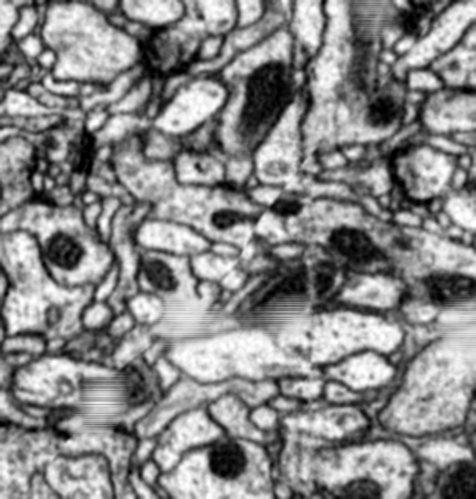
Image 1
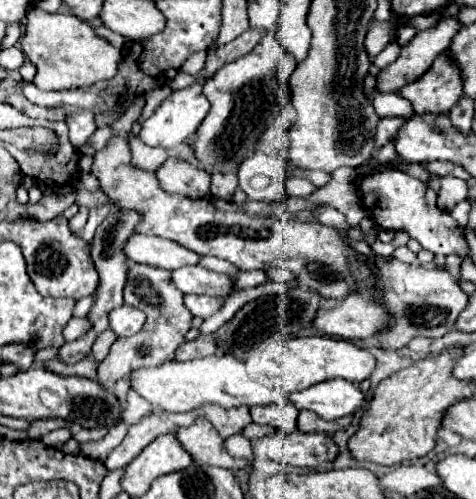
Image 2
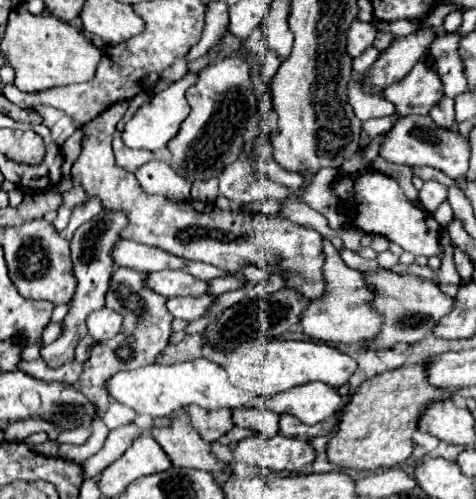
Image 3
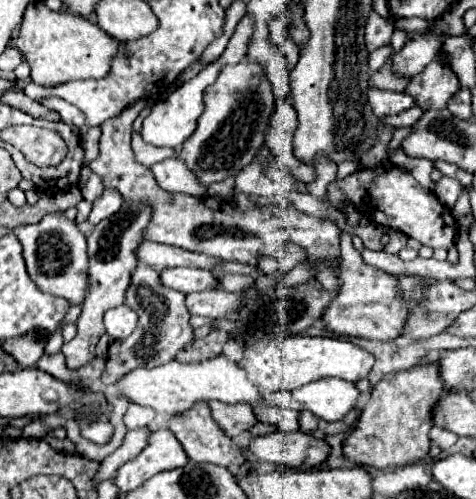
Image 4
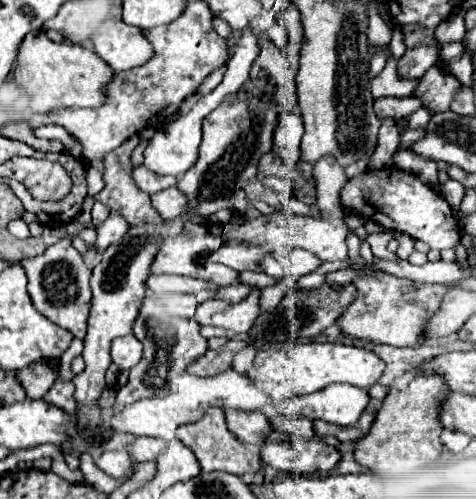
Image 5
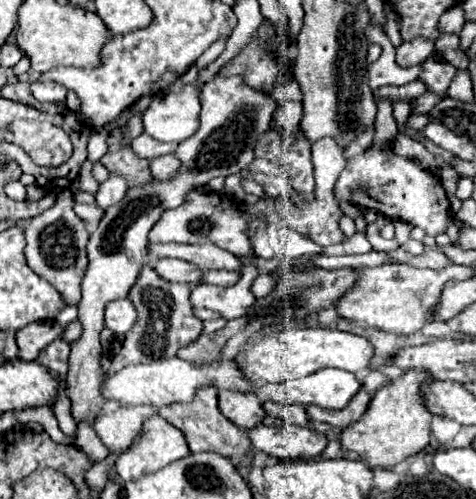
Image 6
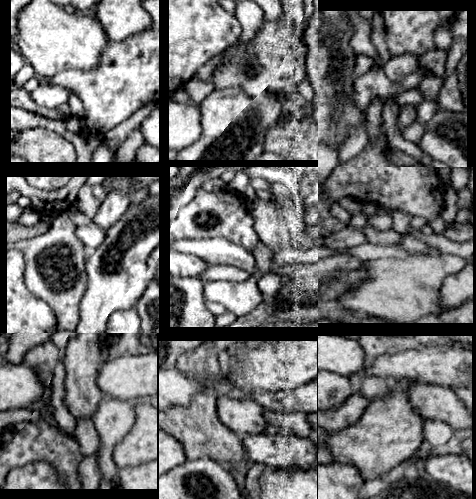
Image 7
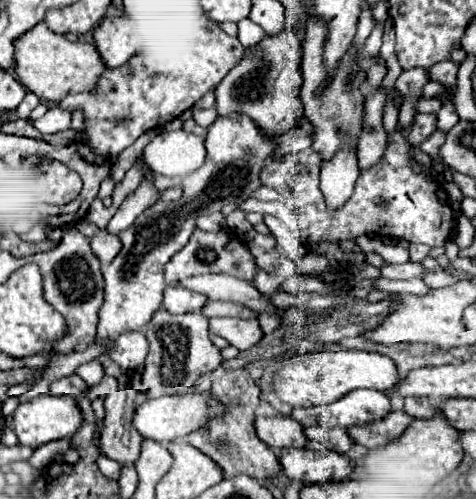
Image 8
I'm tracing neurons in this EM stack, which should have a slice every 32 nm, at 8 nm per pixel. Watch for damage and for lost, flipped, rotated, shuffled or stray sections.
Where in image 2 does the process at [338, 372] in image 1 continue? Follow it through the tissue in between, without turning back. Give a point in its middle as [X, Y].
[340, 398]

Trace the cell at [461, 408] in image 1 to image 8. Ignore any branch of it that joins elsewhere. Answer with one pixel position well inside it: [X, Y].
[428, 451]

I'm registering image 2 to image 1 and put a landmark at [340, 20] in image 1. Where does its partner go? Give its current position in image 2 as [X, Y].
[324, 32]

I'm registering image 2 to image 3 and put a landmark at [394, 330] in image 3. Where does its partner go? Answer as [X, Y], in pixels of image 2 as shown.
[413, 326]

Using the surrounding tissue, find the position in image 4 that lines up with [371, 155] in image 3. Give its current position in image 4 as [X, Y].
[389, 151]

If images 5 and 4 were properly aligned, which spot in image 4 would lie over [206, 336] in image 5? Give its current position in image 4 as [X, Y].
[195, 325]

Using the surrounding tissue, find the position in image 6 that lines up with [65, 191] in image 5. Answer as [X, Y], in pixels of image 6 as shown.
[65, 154]

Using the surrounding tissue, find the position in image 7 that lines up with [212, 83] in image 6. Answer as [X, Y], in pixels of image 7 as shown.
[215, 90]

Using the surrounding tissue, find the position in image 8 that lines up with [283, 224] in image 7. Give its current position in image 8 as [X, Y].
[284, 257]

